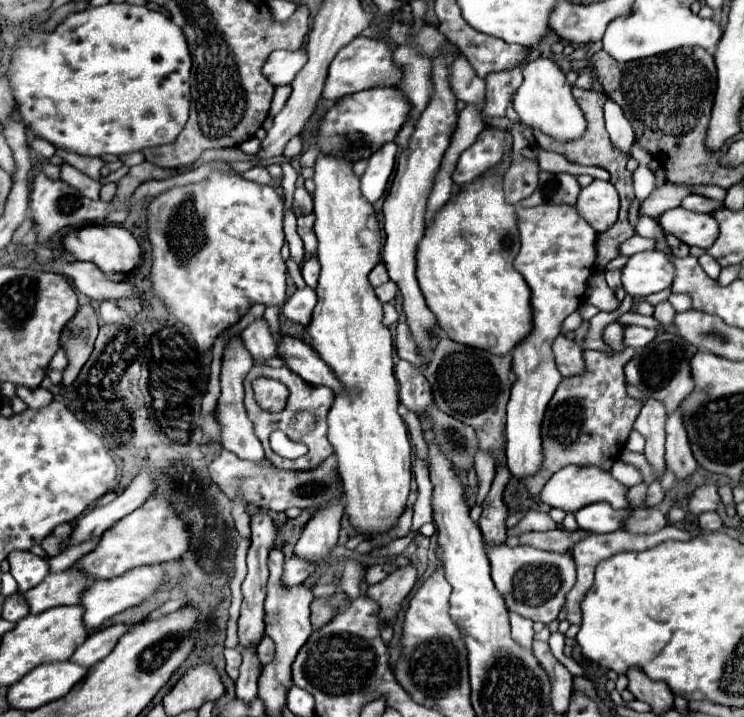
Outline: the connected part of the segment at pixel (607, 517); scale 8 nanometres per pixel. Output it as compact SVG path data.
M598 502L598 504L590 504L586 508L580 508L574 516L582 530L602 534L602 532L620 530L622 522L628 518L628 510L614 510L606 502Z

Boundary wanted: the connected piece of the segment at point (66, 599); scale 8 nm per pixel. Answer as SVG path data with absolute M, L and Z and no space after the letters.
M66 570L58 574L48 574L42 584L28 590L24 594L26 602L30 604L32 614L40 614L46 608L64 606L64 604L78 604L78 596L82 596L82 588L92 584L94 578L86 576L78 570Z

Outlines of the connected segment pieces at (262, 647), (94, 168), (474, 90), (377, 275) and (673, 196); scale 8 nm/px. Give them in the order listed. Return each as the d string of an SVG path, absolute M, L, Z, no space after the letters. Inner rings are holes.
M264 636L258 644L258 658L262 664L270 664L274 660L274 642L268 636Z
M58 150L56 152L64 162L68 162L70 166L78 168L80 172L88 174L90 178L94 180L100 180L100 170L106 166L106 162L102 158L86 158L86 156L80 156L80 154L72 154L72 152L64 152L64 150Z
M456 54L452 66L450 66L450 86L452 92L468 102L468 104L482 104L486 100L486 82L480 78L474 68L464 60L462 54Z
M380 262L372 272L370 272L370 284L376 288L376 286L380 286L380 284L384 284L384 282L388 282L390 278L388 278L388 272L386 272L386 266Z
M676 184L660 186L642 202L640 214L648 216L648 218L658 218L662 212L678 208L686 194L690 194L690 190L686 186L676 186Z

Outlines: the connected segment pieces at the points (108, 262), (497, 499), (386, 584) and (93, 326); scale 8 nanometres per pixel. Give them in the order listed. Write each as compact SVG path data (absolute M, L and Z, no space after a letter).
M94 224L94 226L80 228L76 232L70 232L64 238L64 248L66 248L66 252L72 252L76 256L76 260L94 262L108 276L128 274L142 264L142 248L140 248L138 238L130 230L126 230L122 226L114 226L114 224L104 224L104 226Z
M506 464L498 470L494 482L492 482L492 488L484 500L484 510L482 510L482 516L478 520L478 526L484 534L484 540L486 544L500 544L506 540L506 516L508 516L508 508L502 500L502 492L504 492L504 486L506 482L510 480L510 470L506 468Z
M408 562L406 566L388 574L386 580L368 588L366 596L380 604L380 622L382 624L390 622L396 616L402 600L408 596L414 582L416 582L416 566L412 562Z
M80 306L78 314L72 318L72 322L66 326L60 344L66 348L68 354L68 368L64 370L64 386L70 386L82 366L88 362L92 350L94 350L94 340L98 336L98 318L92 306Z

